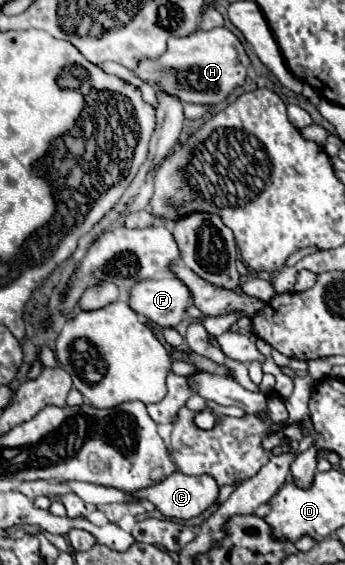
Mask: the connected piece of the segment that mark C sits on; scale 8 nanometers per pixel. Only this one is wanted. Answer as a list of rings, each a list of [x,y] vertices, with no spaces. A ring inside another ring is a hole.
[[[173,472],[171,476],[167,476],[159,484],[151,484],[147,488],[135,490],[131,496],[135,500],[149,500],[167,518],[189,520],[189,518],[199,516],[201,512],[205,512],[211,504],[215,504],[217,494],[219,494],[219,486],[211,476],[207,476],[207,474],[203,474],[203,476],[187,476],[187,474],[181,474],[181,472]]]

